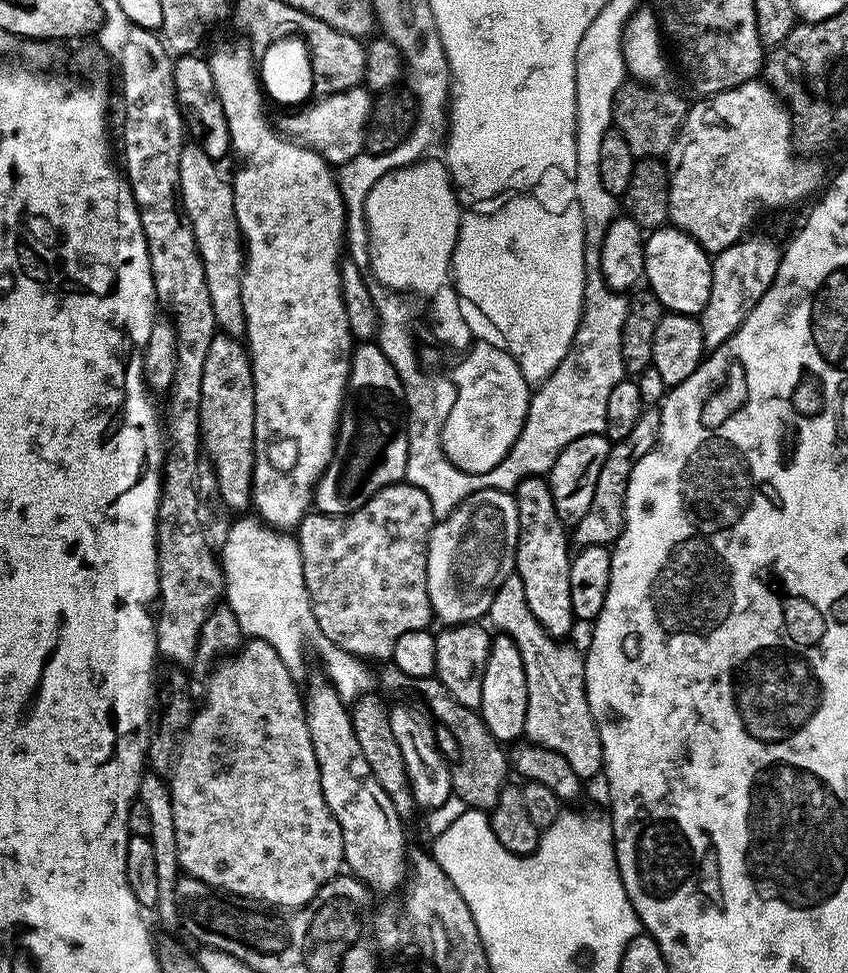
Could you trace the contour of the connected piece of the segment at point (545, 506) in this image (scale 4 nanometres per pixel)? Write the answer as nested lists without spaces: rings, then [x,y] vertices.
[[[527,476],[514,489],[516,505],[518,506],[518,530],[520,537],[516,543],[516,567],[515,575],[522,578],[522,587],[526,589],[526,606],[530,606],[530,614],[538,618],[541,624],[551,636],[564,638],[574,625],[572,603],[570,602],[570,536],[554,510],[554,498],[552,491],[544,476]]]

